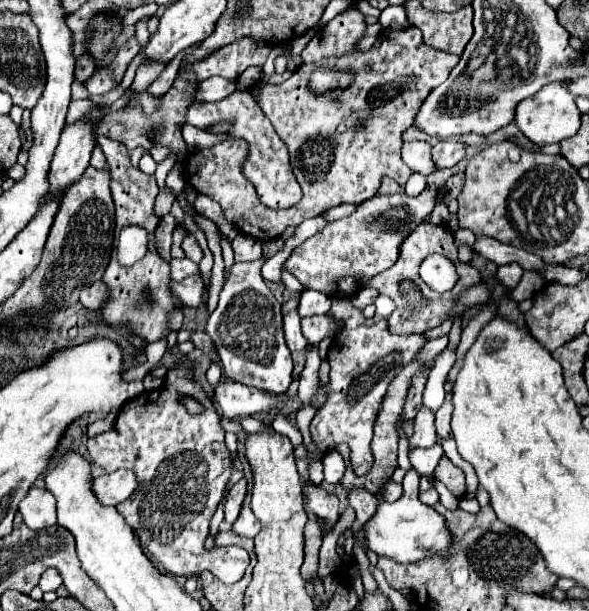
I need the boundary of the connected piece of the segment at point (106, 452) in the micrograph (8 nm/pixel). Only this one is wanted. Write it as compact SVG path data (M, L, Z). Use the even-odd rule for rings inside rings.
M183 357L179 363L175 363L175 367L167 373L165 385L161 389L143 391L135 399L127 401L121 407L113 429L89 439L87 449L89 449L91 459L105 471L131 469L135 473L135 477L139 479L139 487L135 489L135 495L131 495L131 499L125 499L123 503L119 503L117 511L121 515L125 515L125 521L127 521L127 525L133 527L135 535L141 541L141 547L167 573L179 575L179 577L195 577L195 575L201 575L203 571L211 571L223 583L235 583L243 577L243 573L249 565L249 555L243 548L215 545L213 549L205 549L211 517L213 517L213 513L221 501L221 495L227 487L227 481L231 477L231 457L225 447L225 431L221 427L217 409L195 377L193 359ZM179 395L191 395L191 397L199 399L205 405L205 411L199 417L191 417L177 401Z

